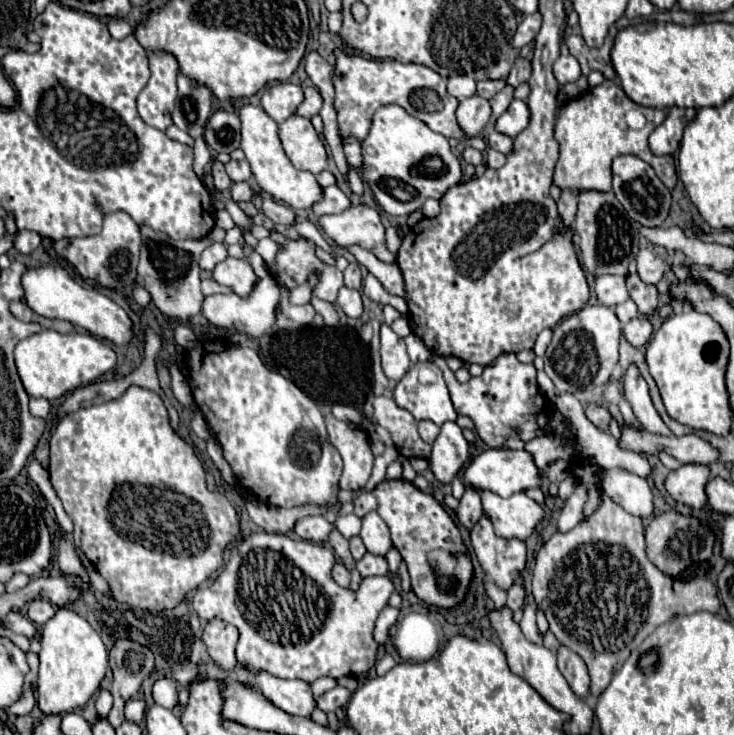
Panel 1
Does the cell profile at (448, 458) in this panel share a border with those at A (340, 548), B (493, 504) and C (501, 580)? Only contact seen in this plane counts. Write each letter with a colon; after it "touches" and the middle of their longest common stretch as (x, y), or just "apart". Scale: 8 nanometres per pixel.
A: apart
B: apart
C: apart

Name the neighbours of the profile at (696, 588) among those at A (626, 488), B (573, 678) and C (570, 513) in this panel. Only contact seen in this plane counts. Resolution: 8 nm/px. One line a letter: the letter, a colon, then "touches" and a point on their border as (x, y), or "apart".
A: touches (623, 508)
B: touches (583, 661)
C: touches (571, 528)

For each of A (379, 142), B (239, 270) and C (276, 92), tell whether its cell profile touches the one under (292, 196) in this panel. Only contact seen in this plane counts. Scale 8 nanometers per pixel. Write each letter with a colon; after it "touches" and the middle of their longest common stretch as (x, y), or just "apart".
A: apart
B: apart
C: touches (268, 113)

